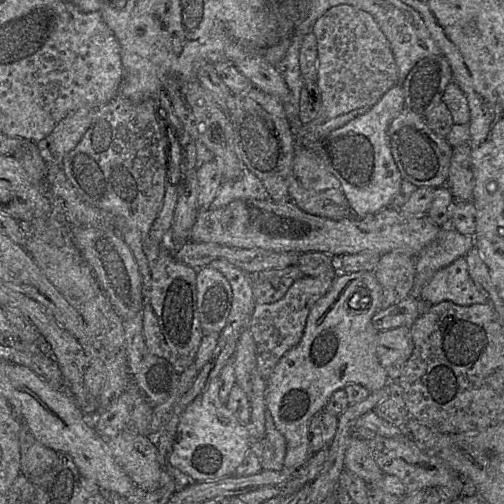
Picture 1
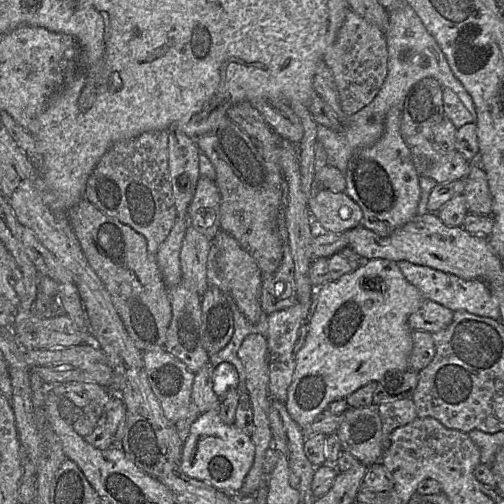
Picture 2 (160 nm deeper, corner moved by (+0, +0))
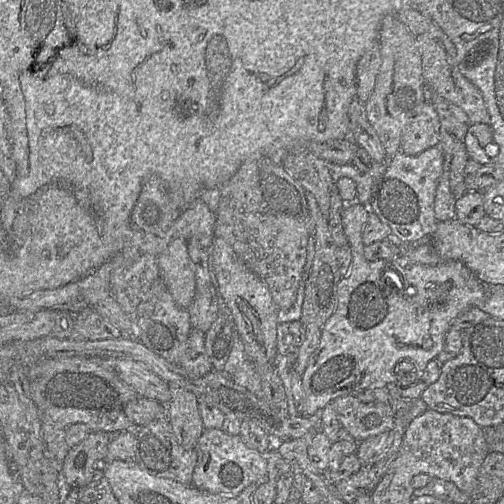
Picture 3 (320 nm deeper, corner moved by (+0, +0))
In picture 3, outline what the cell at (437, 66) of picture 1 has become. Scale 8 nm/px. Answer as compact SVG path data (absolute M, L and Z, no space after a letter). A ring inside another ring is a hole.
M427 100L420 112L405 127L400 149L407 155L418 155L440 142L440 119L432 102Z

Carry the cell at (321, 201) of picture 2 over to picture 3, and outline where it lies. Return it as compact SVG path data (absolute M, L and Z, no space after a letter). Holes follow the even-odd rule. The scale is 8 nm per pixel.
M357 201L346 203L342 209L342 226L351 248L352 261L347 275L337 285L335 310L321 328L319 345L302 375L304 415L311 418L317 418L337 397L370 387L394 384L403 378L420 378L427 364L442 351L452 321L464 310L478 306L488 292L489 286L460 261L442 261L430 266L414 262L406 255L390 260L366 260L362 232L368 214L368 207Z

